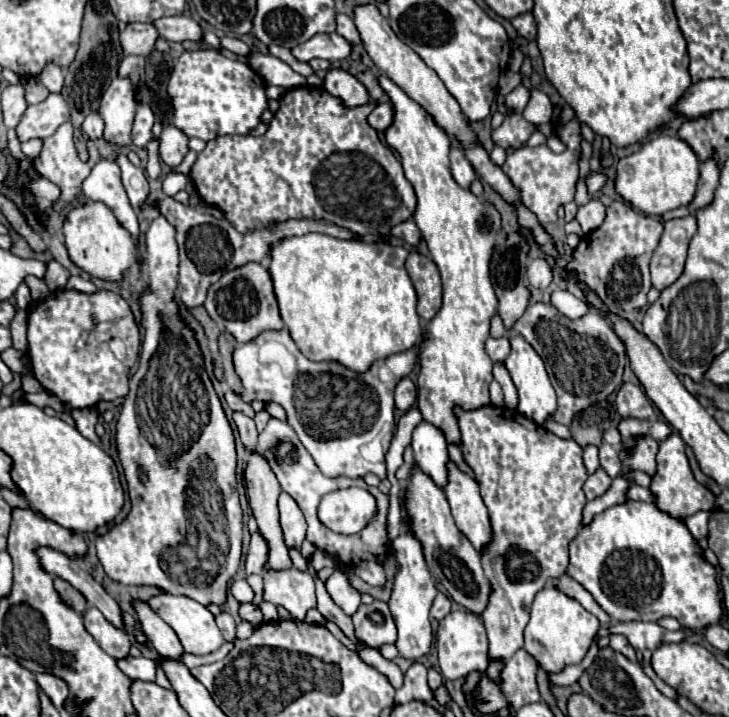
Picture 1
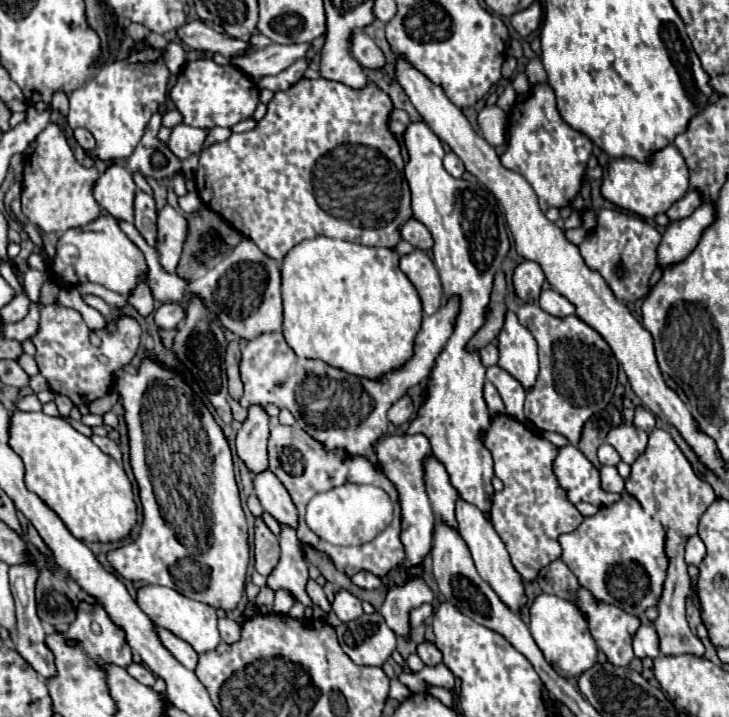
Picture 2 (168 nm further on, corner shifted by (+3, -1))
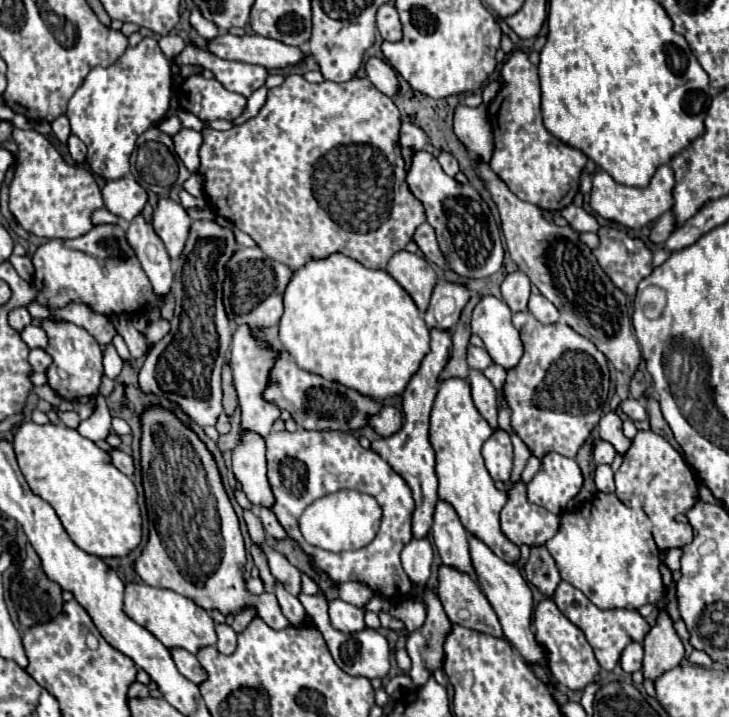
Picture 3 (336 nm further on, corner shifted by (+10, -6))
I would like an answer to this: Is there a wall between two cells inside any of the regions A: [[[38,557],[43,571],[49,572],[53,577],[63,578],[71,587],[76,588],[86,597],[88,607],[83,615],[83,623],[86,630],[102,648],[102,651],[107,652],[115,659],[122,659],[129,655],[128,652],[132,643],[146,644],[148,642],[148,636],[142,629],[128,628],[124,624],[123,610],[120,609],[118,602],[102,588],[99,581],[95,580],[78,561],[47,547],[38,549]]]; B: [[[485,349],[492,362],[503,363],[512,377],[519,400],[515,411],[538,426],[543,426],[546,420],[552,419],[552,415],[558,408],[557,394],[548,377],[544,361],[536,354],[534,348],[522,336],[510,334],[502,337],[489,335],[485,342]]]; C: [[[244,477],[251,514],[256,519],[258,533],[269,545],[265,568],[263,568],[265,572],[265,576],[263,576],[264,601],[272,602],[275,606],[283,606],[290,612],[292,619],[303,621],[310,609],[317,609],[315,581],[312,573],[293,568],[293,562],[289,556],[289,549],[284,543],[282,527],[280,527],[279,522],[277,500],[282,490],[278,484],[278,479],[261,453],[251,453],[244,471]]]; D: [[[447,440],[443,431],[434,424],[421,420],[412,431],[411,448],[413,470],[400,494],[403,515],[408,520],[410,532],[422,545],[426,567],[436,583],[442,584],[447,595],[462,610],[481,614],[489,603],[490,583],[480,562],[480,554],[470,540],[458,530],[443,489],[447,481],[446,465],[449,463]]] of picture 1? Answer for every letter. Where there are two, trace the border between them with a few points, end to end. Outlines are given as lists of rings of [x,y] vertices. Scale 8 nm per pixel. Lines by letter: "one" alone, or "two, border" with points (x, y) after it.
A: two, border (88, 606), (94, 606), (112, 624), (121, 629), (128, 636), (131, 643)
B: two, border (509, 336), (510, 351), (503, 362)
C: two, border (293, 568), (279, 570), (265, 572)
D: two, border (414, 464), (428, 476), (442, 489)

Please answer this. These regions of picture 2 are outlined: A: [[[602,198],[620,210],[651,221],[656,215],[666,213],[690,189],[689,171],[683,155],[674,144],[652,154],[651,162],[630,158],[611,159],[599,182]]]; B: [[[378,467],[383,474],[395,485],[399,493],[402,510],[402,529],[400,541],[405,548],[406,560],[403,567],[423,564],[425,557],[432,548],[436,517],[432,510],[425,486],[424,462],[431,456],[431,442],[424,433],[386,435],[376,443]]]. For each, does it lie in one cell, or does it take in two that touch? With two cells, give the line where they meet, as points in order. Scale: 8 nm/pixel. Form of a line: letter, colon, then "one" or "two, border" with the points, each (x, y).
A: one
B: one

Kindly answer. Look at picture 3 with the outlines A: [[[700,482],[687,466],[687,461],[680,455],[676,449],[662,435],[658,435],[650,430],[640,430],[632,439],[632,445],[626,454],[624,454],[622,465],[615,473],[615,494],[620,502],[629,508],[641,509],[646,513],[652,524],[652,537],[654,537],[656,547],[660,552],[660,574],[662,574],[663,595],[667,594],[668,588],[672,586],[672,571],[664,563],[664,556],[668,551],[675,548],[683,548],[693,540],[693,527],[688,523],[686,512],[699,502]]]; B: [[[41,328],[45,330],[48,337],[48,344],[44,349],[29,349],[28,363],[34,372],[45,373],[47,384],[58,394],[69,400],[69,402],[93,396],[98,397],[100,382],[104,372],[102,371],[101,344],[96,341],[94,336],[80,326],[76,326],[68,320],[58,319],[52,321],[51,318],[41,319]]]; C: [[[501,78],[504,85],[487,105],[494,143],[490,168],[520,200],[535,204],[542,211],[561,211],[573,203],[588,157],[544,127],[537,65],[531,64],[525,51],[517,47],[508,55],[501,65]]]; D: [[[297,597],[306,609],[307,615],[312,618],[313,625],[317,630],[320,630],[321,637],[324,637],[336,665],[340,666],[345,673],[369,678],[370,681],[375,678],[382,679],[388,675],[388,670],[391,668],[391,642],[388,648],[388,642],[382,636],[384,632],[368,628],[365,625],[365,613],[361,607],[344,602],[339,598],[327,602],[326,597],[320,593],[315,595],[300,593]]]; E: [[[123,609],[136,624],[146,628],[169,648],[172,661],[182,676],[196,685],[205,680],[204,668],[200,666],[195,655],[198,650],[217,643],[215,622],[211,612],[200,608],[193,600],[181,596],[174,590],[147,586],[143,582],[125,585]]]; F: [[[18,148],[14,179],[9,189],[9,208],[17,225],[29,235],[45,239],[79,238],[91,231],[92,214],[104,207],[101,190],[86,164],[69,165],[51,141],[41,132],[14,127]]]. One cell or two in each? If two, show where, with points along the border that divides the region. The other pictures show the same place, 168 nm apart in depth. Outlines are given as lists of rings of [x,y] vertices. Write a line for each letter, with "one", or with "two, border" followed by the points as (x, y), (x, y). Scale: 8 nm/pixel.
A: one
B: two, border (42, 349), (51, 358), (51, 362), (45, 372)
C: one
D: two, border (328, 602), (326, 605), (328, 620), (337, 629), (351, 632), (366, 627)
E: two, border (169, 649), (171, 647), (181, 647), (195, 654)
F: one

